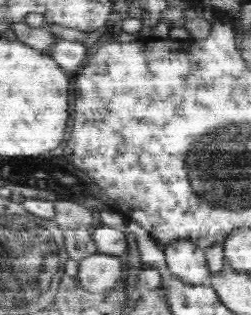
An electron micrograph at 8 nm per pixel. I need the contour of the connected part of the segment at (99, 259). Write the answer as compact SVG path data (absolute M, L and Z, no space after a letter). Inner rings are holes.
M96 252L79 261L77 278L87 291L109 291L117 286L123 270L118 256Z

